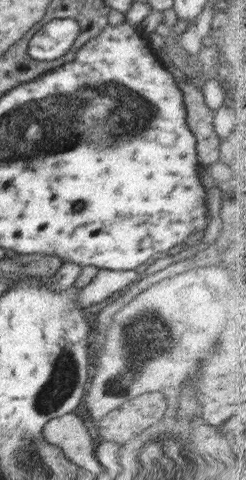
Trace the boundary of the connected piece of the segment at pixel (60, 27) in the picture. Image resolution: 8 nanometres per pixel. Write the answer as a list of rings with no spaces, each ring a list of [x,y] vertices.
[[[53,19],[33,35],[28,54],[33,60],[60,59],[71,49],[80,31],[74,19]]]

